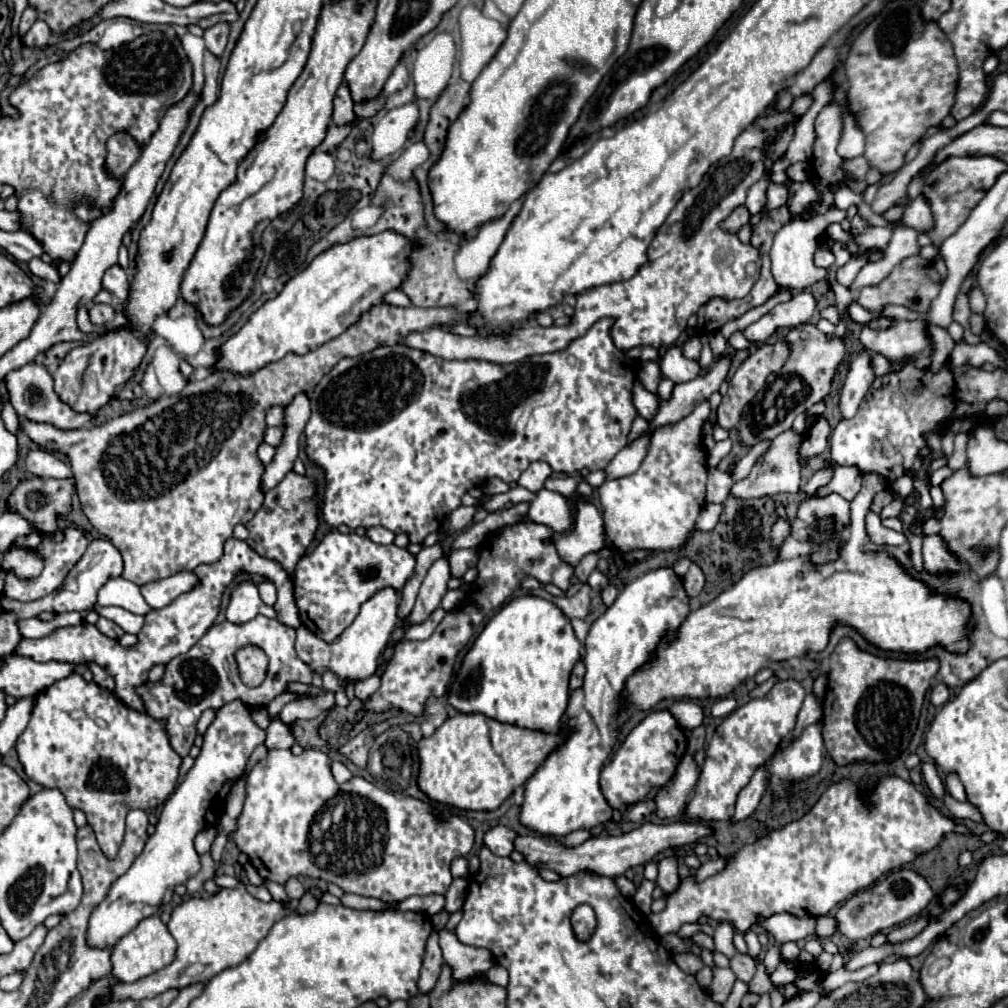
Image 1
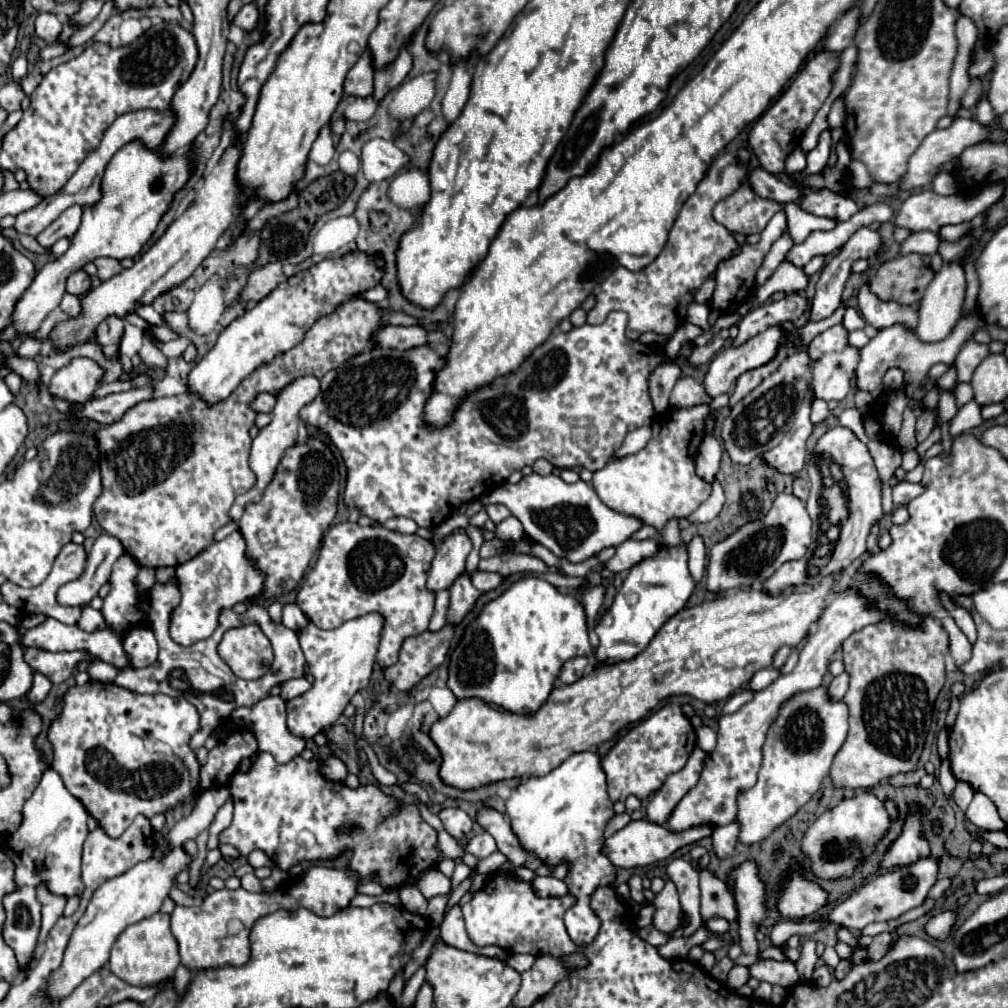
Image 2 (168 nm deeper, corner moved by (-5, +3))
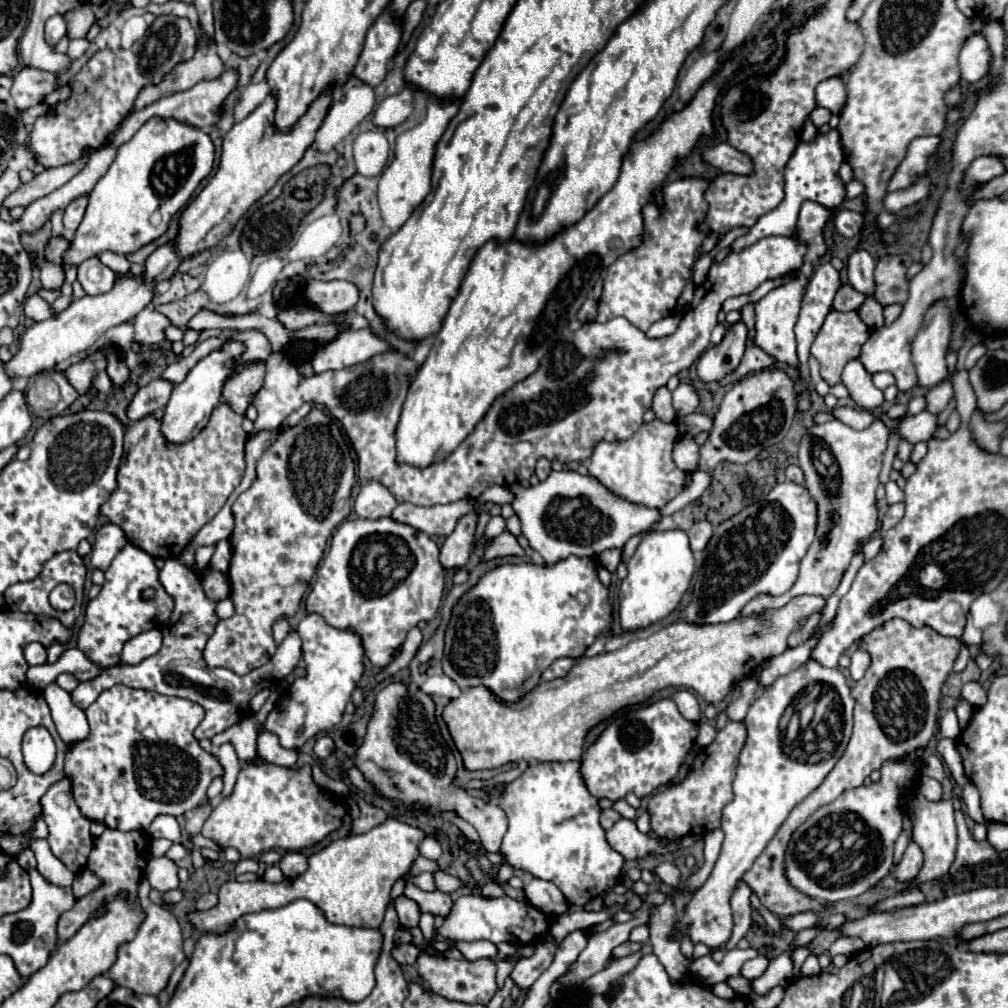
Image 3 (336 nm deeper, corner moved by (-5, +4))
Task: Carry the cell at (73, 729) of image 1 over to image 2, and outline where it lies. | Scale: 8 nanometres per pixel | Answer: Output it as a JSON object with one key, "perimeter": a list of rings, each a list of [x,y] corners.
{"perimeter":[[[89,681],[83,687],[71,687],[63,697],[59,719],[49,727],[53,743],[51,767],[61,775],[67,791],[77,797],[89,815],[95,817],[109,837],[119,837],[137,815],[153,817],[177,807],[199,795],[199,761],[189,747],[193,733],[199,729],[199,713],[183,697],[167,697],[163,693],[141,695],[115,683]]]}

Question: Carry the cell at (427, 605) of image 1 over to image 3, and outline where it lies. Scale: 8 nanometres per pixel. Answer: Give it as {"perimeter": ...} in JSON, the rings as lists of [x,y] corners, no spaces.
{"perimeter":[[[473,512],[463,516],[455,526],[453,534],[445,538],[441,546],[441,556],[439,556],[443,570],[457,570],[467,564],[471,554],[471,544],[473,544],[475,522],[477,522],[477,516]]]}

